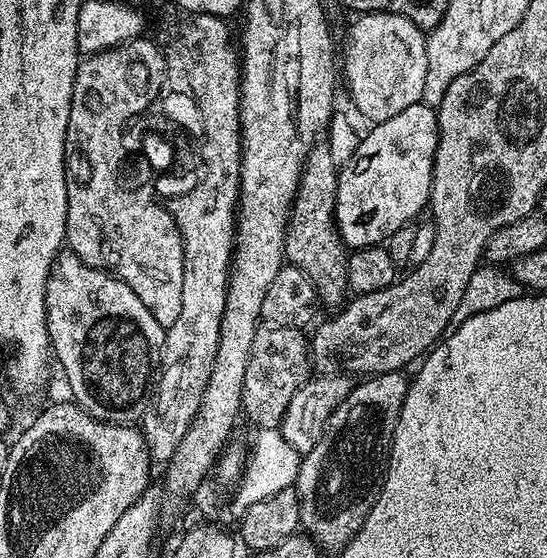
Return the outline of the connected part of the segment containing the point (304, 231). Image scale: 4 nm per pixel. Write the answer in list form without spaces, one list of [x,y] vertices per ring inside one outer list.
[[[318,142],[314,144],[313,148],[309,151],[309,157],[305,160],[305,165],[301,171],[301,177],[297,183],[297,193],[293,196],[293,203],[289,210],[289,218],[285,221],[285,258],[286,261],[292,267],[303,270],[303,274],[307,274],[309,281],[315,286],[317,291],[318,301],[322,305],[325,304],[337,304],[333,306],[341,306],[346,303],[347,293],[349,292],[349,279],[347,278],[347,262],[349,261],[349,252],[345,247],[345,243],[341,241],[341,234],[337,230],[337,173],[339,171],[338,166],[335,164],[334,160],[331,159],[331,150],[325,142]]]

